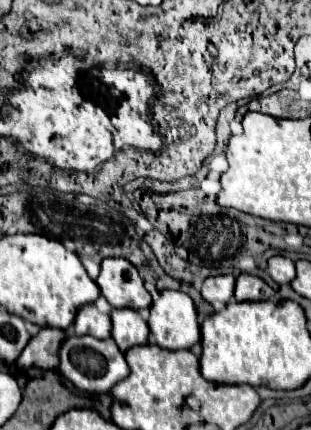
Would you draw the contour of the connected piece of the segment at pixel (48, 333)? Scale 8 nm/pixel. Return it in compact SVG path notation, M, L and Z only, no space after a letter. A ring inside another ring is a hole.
M42 329L36 337L30 339L26 349L16 361L16 367L40 367L44 371L59 366L60 343L66 339L66 331L60 329Z

